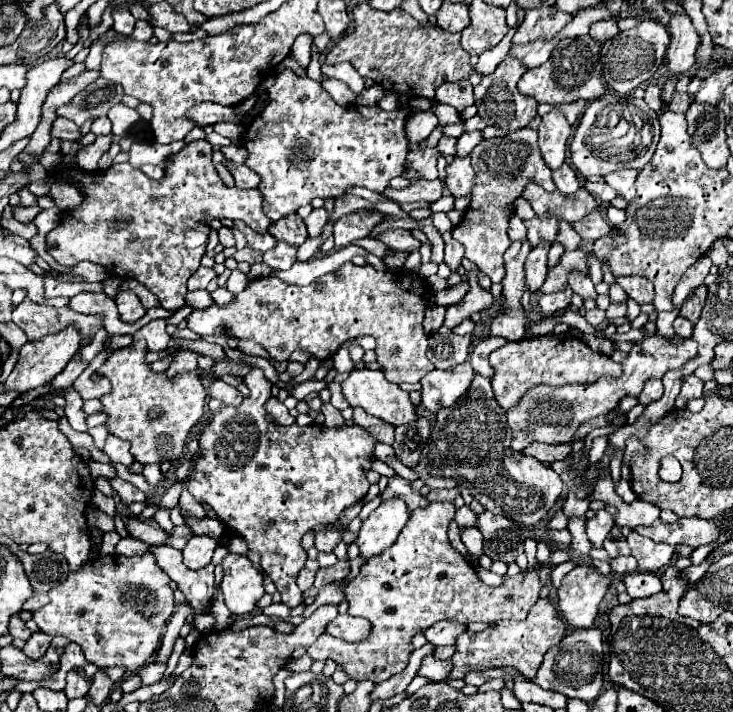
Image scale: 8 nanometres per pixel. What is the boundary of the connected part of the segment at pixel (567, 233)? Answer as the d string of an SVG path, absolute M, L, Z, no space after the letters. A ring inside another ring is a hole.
M560 222L560 230L558 230L556 240L564 246L564 252L576 250L576 248L578 248L578 244L582 242L582 238L574 232L574 228L572 228L568 222Z

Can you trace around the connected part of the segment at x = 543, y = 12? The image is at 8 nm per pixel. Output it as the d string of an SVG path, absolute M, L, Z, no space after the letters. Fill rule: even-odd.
M552 6L526 10L522 24L516 28L512 44L528 44L528 42L534 42L534 40L550 42L556 34L560 34L560 30L570 20L572 20L572 14L552 10Z

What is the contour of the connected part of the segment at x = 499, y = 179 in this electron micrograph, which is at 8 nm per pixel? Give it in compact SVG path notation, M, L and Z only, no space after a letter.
M532 128L516 130L502 138L482 140L472 152L472 168L476 172L476 184L472 190L472 202L462 216L462 222L452 228L452 238L466 248L466 258L476 262L476 266L490 276L492 282L504 278L504 260L502 254L512 244L506 230L514 214L514 200L520 198L528 182L540 184L544 190L556 190L552 182L552 170L544 164L538 134Z

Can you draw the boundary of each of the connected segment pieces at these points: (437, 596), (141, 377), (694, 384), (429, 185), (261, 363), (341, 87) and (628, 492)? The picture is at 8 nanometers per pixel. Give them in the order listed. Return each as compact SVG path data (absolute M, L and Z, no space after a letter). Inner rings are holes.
M430 502L426 508L410 514L408 524L392 548L384 550L376 562L362 566L360 574L346 586L347 613L370 621L370 636L360 644L346 644L344 640L322 634L306 650L312 660L332 658L346 668L350 678L380 684L406 668L408 656L414 650L410 644L412 636L444 618L464 624L526 618L542 588L536 570L528 576L520 572L514 578L506 578L500 588L486 586L468 560L464 560L464 556L458 554L448 540L446 532L454 512L452 502Z
M132 342L114 352L98 370L112 382L110 394L100 398L102 412L108 414L106 426L110 432L132 444L132 454L140 464L174 464L184 458L186 438L204 414L206 390L196 372L162 378L166 374L152 372L144 362L144 354L144 342Z
M684 376L682 378L682 390L676 398L676 408L684 408L688 400L700 398L702 396L702 380L698 380L696 376Z
M436 178L436 180L430 180L430 182L412 182L408 188L404 190L384 190L382 194L388 196L390 200L398 202L398 204L406 204L406 202L434 202L442 196L442 190L444 190L444 180Z
M243 356L242 361L247 362L252 366L258 366L261 368L266 378L268 378L273 385L279 381L279 375L277 371L268 360L256 356Z
M329 78L322 81L322 87L340 106L348 107L355 104L357 96L344 82Z
M624 464L621 468L621 480L616 485L615 491L627 503L631 503L637 498L630 484L630 469Z

